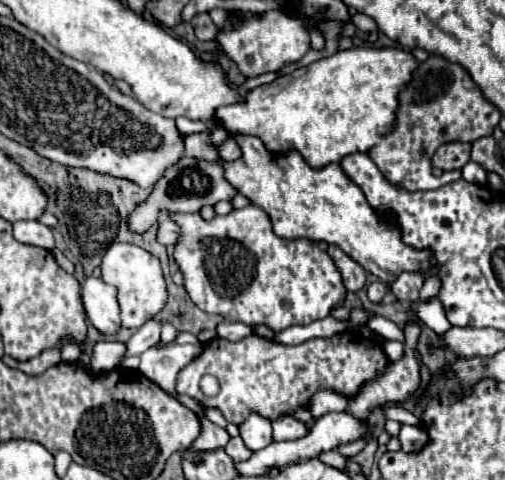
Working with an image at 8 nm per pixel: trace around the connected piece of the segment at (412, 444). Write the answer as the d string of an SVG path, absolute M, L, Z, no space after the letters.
M400 425L398 439L400 439L402 451L406 451L406 453L420 451L428 443L426 431L422 427L418 427L418 425Z

